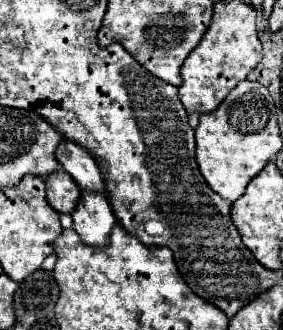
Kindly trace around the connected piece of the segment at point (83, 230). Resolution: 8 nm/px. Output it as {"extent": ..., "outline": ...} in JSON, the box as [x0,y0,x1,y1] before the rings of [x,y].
{"extent":[73,194,117,248],"outline":[[[83,194],[75,208],[73,228],[83,240],[83,244],[91,248],[109,246],[111,232],[117,226],[117,218],[107,198],[97,198],[97,194]]]}

